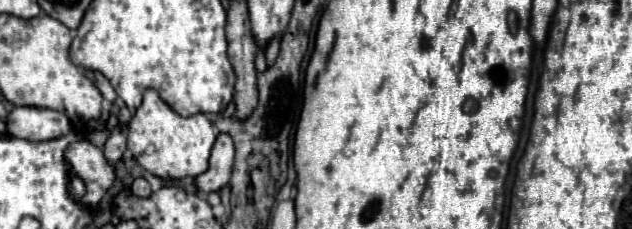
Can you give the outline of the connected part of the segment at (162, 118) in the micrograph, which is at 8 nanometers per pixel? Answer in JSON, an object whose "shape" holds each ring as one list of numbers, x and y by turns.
{"shape":[[147,89,143,93,143,103,139,105,127,127,127,149,133,153,137,163,151,175,157,175,161,179,183,179,197,177,207,171,209,153,217,137,213,123,207,119,207,115,197,113,191,117,181,117,159,97,155,89]]}

